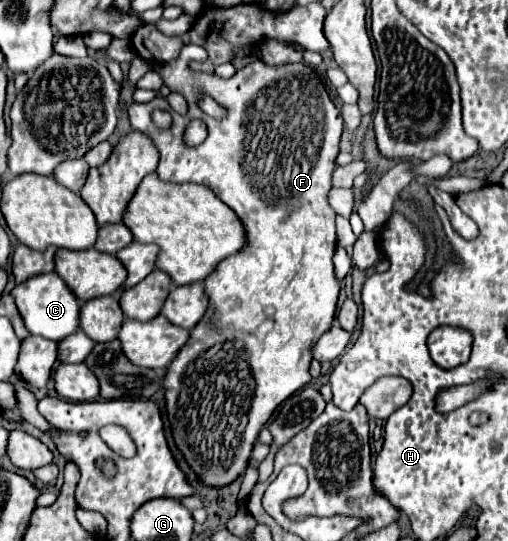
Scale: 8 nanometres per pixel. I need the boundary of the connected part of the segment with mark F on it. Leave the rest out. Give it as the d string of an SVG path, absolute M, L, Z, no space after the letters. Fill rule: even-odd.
M254 60L232 78L220 78L216 74L192 74L190 78L188 74L190 72L184 76L184 98L188 102L186 116L174 112L162 96L156 96L146 104L130 104L128 116L132 128L146 132L154 140L160 152L156 172L162 180L198 182L208 186L234 210L246 232L246 246L224 258L204 280L208 312L192 328L186 346L180 348L164 376L166 416L176 448L200 482L210 488L224 488L244 474L254 442L272 412L312 380L308 372L312 346L330 330L334 320L340 284L332 264L336 228L334 212L328 204L328 190L338 156L342 116L330 100L322 78L308 64L270 66L262 60ZM196 88L208 92L224 106L226 118L216 120L200 112L196 108ZM154 108L172 114L174 122L170 130L158 130L152 124L150 114ZM196 116L206 122L208 138L198 148L188 148L182 142L182 134L186 122Z

